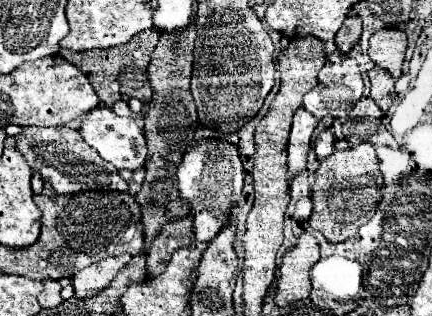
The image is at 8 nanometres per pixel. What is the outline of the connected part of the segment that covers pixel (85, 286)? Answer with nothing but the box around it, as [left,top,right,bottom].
[73,254,131,298]

